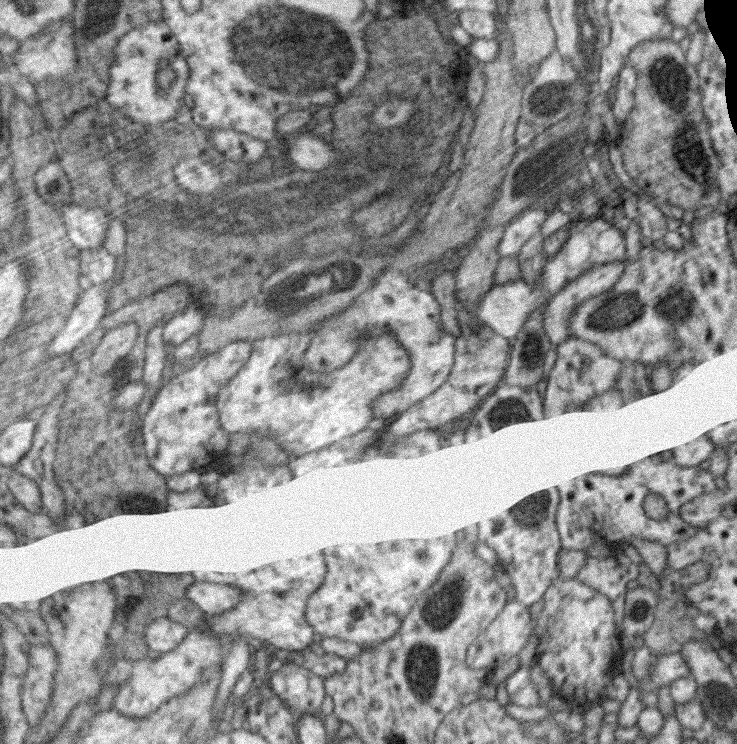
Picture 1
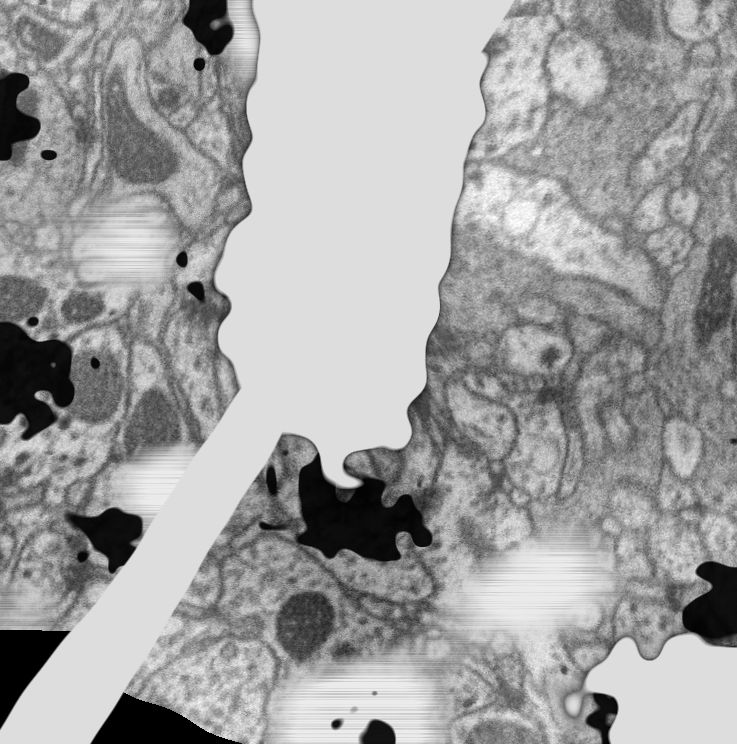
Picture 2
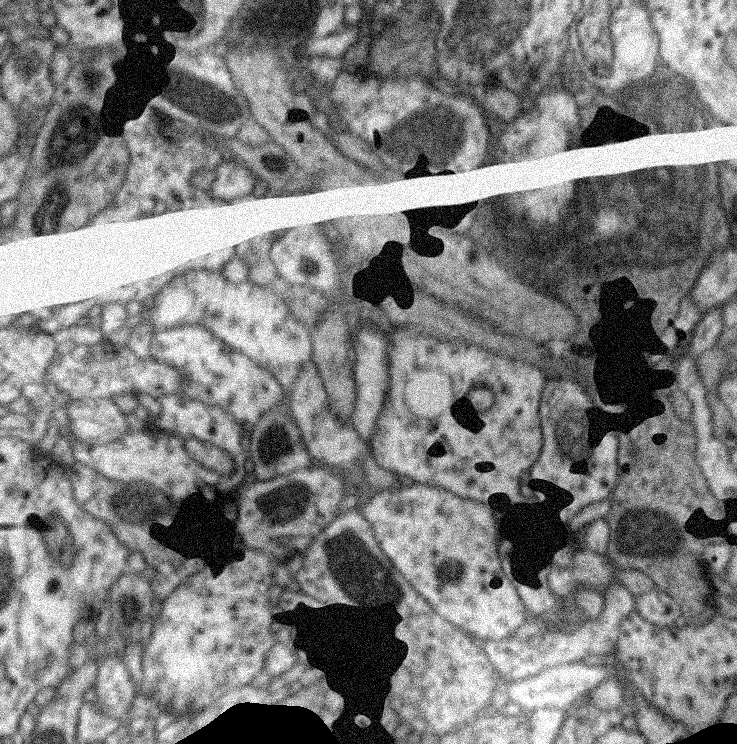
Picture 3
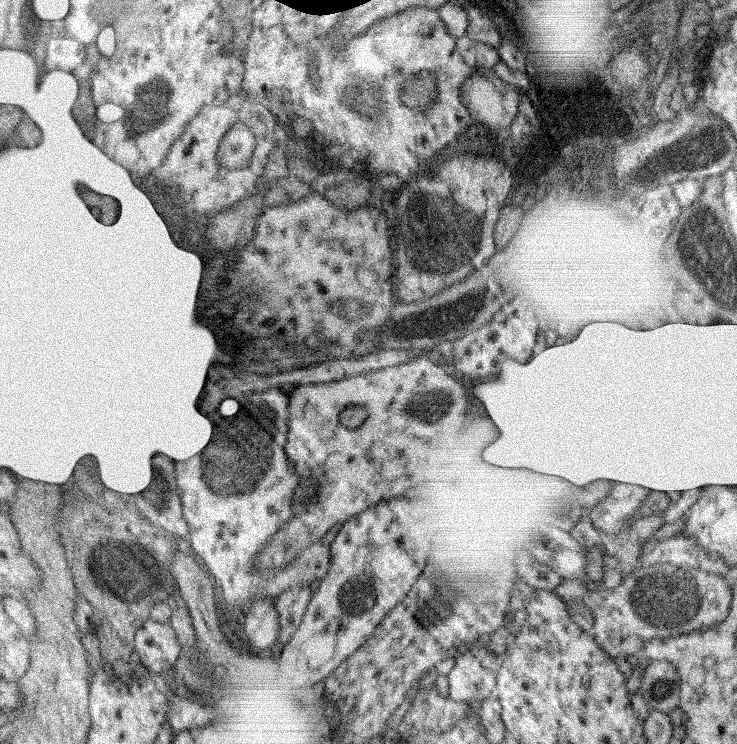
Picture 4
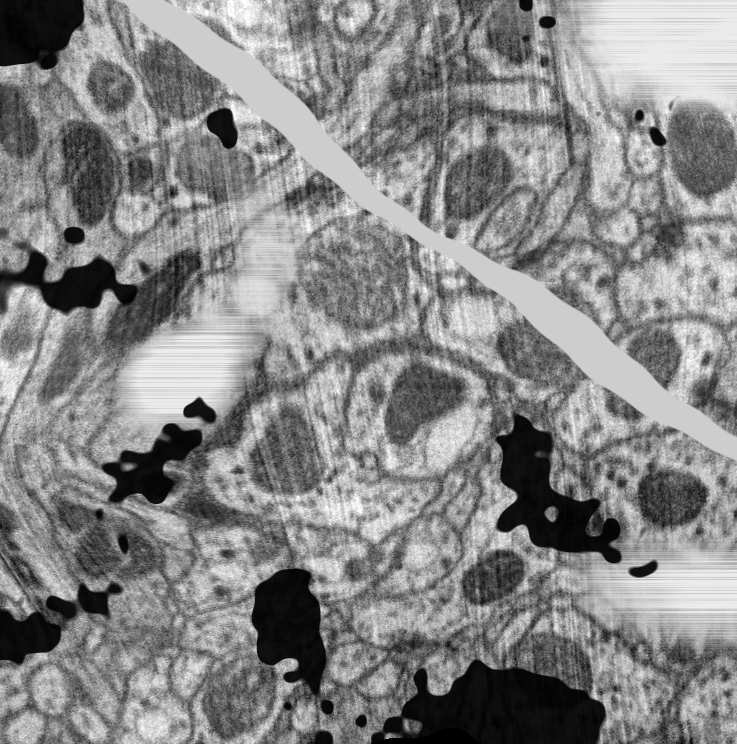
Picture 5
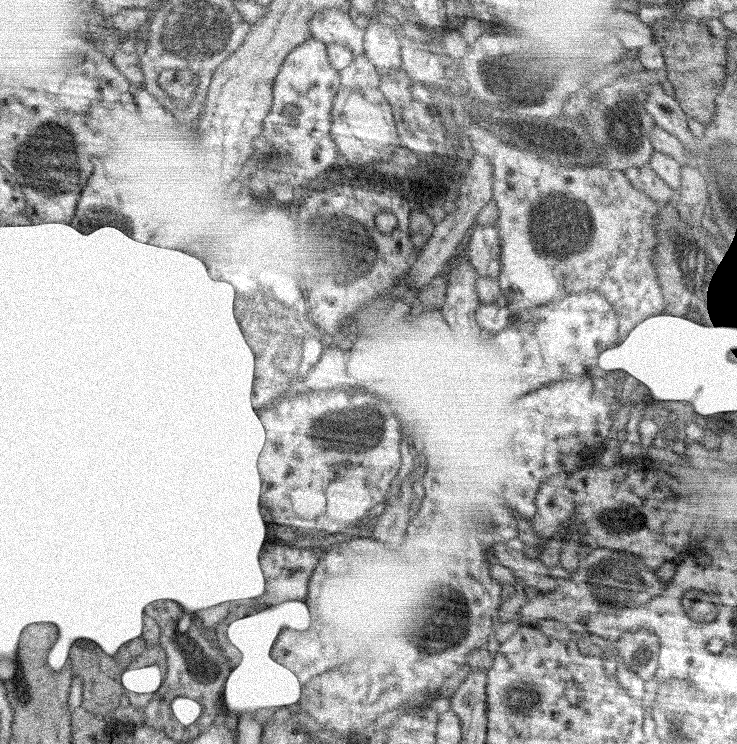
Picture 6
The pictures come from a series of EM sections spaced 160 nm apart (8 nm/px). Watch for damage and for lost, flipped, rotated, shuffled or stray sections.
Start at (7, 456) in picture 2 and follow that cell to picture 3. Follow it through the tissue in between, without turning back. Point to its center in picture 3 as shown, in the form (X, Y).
(169, 470)

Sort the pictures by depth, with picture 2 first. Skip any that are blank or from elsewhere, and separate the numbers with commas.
2, 1, 3, 4, 6, 5

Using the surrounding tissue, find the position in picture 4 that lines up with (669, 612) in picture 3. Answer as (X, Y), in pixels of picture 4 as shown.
(143, 646)

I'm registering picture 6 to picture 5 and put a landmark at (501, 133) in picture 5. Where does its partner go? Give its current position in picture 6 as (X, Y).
(353, 215)

